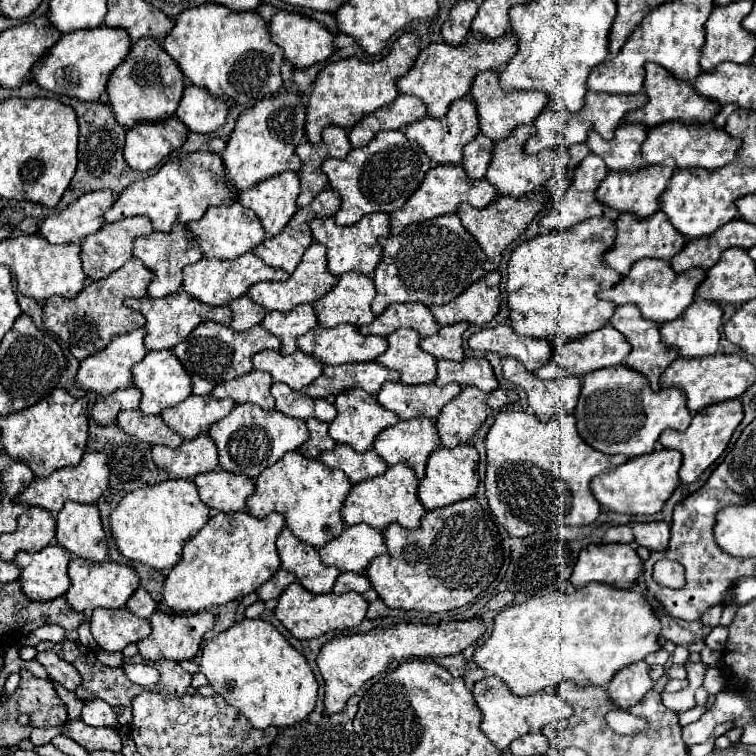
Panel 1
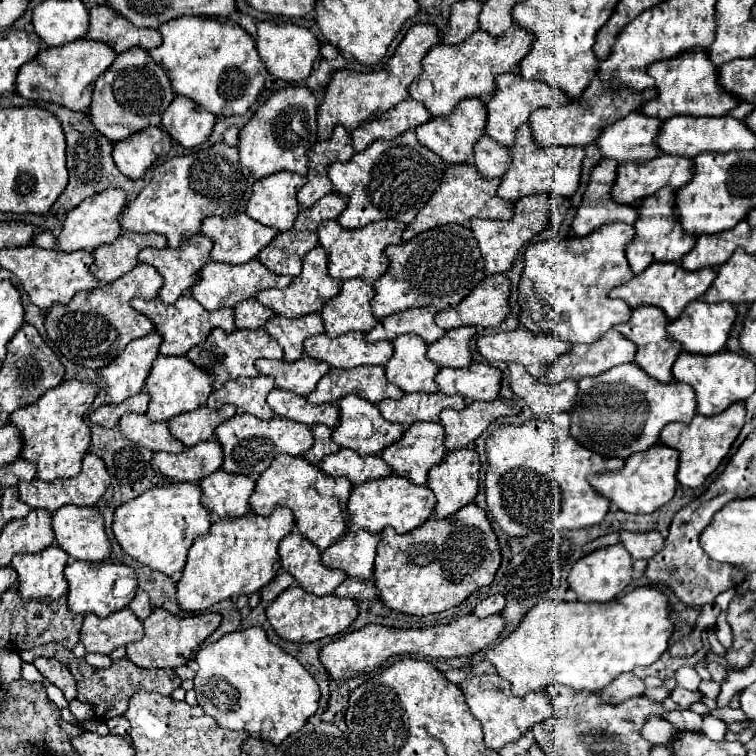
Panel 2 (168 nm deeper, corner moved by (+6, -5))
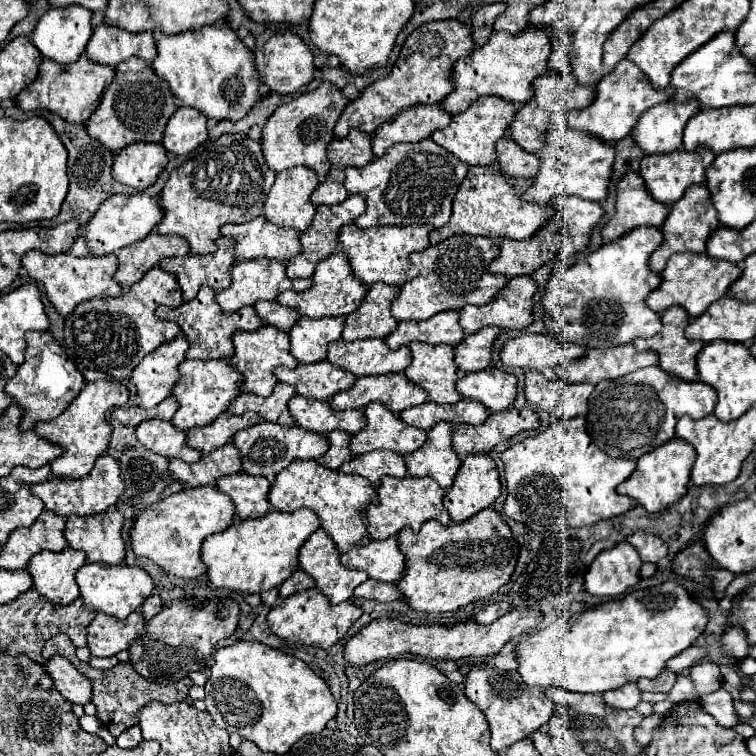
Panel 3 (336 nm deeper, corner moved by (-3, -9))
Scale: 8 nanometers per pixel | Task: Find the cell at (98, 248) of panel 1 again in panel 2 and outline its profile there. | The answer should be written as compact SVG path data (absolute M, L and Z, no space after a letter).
M123 232L115 242L107 246L99 246L93 250L95 262L91 266L91 274L101 282L109 284L125 276L137 264L137 254L143 248L165 248L167 240L159 234L137 234Z

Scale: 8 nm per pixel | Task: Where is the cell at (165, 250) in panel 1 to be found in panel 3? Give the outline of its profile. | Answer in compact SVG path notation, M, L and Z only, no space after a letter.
M220 236L216 240L216 248L216 252L204 256L186 254L184 258L172 256L160 260L160 268L176 276L184 302L196 298L202 286L210 286L216 292L228 288L228 268L234 264L232 238Z

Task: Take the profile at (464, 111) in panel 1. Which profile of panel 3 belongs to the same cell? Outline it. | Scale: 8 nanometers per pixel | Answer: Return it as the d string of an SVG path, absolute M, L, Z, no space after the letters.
M482 96L466 112L452 116L452 122L446 128L436 130L432 134L432 140L438 146L452 152L458 160L462 160L468 166L488 166L496 160L494 144L498 138L506 134L514 114L516 114L516 106L512 102L506 102L496 96Z

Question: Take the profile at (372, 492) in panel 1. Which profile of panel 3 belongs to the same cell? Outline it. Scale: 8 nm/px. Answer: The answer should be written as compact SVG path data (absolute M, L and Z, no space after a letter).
M384 476L380 480L380 486L376 488L376 498L378 502L372 502L368 506L368 534L374 540L390 538L400 532L400 528L410 526L412 530L420 530L420 526L428 520L438 520L442 524L450 524L448 510L442 506L444 490L432 482L432 478L394 478L394 476Z

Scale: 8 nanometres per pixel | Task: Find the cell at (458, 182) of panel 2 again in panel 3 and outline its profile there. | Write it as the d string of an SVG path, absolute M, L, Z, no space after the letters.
M472 166L468 168L468 174L464 182L460 184L460 190L454 196L452 204L452 216L450 222L442 228L436 228L430 232L428 240L430 244L438 244L454 234L474 234L474 236L488 236L488 238L516 238L524 240L536 234L544 222L552 216L550 206L538 206L528 204L520 198L520 194L532 184L530 178L506 178L496 166Z

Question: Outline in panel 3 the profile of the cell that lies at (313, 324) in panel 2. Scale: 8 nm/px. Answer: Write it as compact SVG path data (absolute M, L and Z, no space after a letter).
M300 318L290 334L290 354L300 364L310 364L326 358L330 342L338 340L344 328L344 318Z

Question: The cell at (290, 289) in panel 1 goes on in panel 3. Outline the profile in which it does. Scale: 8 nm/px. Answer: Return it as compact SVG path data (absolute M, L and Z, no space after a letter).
M334 252L332 256L318 262L314 276L312 276L312 286L308 290L304 290L304 292L286 290L276 300L306 318L324 318L324 316L336 318L336 316L344 316L344 314L350 314L352 310L356 310L360 306L360 302L364 300L364 296L366 296L366 286L362 282L356 282L356 278L352 278L352 270L350 270L346 254Z

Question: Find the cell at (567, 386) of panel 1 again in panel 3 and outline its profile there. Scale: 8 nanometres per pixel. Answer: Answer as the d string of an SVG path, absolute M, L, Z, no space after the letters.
M526 372L526 400L540 406L554 418L574 418L586 416L588 396L592 394L592 384L572 384L566 380L550 382L540 372Z

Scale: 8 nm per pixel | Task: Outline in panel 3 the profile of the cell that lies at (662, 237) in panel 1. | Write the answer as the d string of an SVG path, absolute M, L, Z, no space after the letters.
M704 184L700 186L690 186L684 196L674 202L670 206L670 214L668 218L664 220L662 224L662 244L656 248L656 252L652 252L650 260L648 260L648 266L654 270L654 272L660 272L664 270L666 266L666 260L676 254L676 252L694 252L694 254L702 254L706 250L706 240L708 236L718 228L718 218L716 218L716 210L712 206L712 202L708 202L708 190L704 190Z

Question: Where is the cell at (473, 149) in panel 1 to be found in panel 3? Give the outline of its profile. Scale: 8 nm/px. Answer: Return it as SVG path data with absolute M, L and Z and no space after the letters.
M504 136L496 142L496 160L502 174L506 176L532 178L538 166L536 154L530 154L520 146L516 146L516 142L510 136Z

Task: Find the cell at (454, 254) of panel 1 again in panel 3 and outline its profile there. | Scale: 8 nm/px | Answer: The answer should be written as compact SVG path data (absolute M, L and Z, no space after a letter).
M452 236L422 252L414 252L410 262L420 268L420 274L400 286L398 296L392 302L392 316L396 320L426 320L436 312L462 310L466 304L482 306L490 302L506 284L504 276L488 270L496 254L496 242L486 236Z

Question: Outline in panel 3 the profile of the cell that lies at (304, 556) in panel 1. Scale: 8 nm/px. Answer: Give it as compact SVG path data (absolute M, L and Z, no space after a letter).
M316 530L300 548L300 566L314 578L316 588L332 602L340 604L352 596L356 586L368 580L360 570L348 570L340 564L340 552L336 544Z

